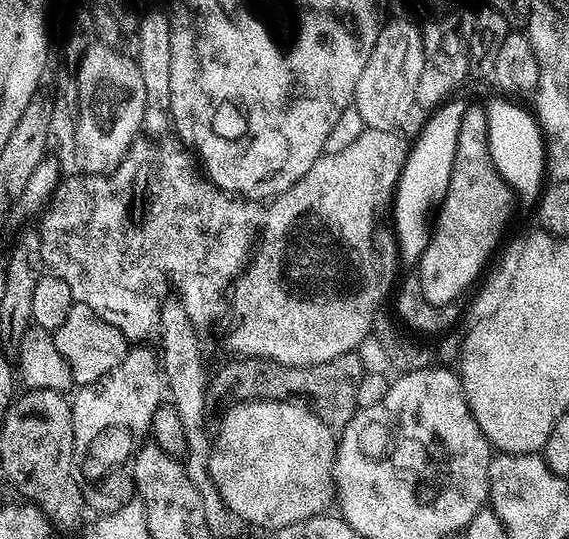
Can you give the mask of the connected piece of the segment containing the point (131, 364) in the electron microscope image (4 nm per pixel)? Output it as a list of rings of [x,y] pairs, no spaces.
[[[145,346],[130,347],[115,370],[95,382],[80,385],[71,396],[77,475],[86,505],[97,514],[119,510],[119,506],[134,499],[135,454],[146,443],[153,415],[163,404],[162,365],[158,353],[141,347]]]

